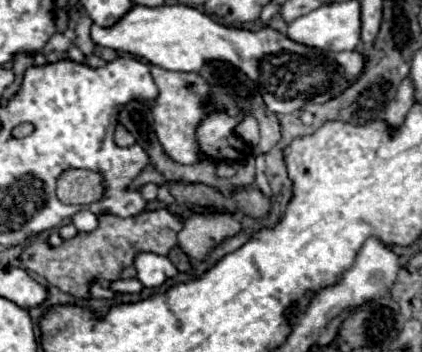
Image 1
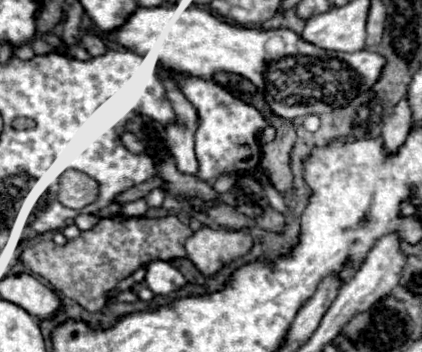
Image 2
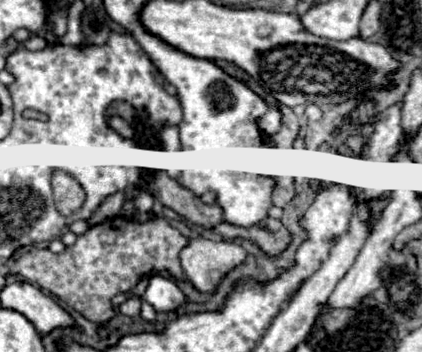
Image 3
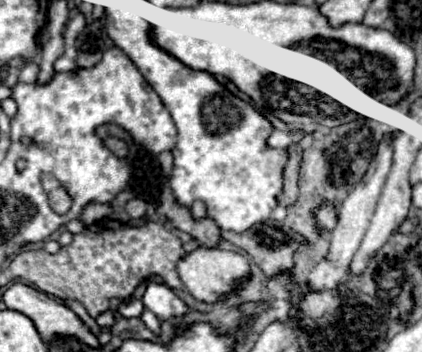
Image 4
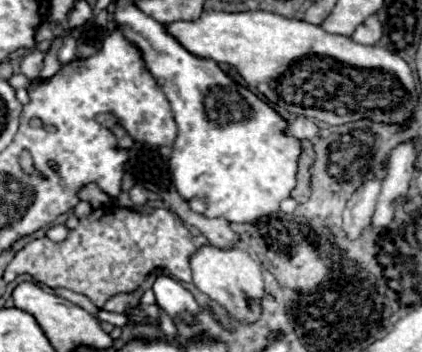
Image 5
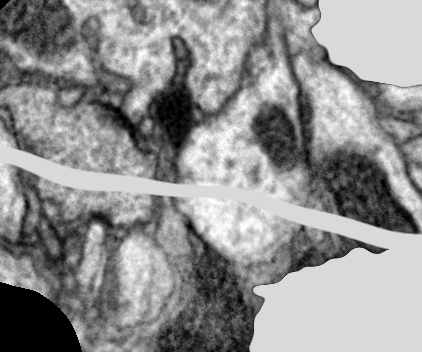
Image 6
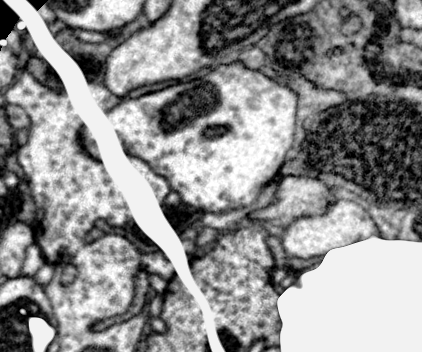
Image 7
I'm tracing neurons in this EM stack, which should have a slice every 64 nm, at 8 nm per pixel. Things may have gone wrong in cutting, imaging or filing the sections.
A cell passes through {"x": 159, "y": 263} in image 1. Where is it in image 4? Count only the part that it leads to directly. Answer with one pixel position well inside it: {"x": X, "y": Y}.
{"x": 163, "y": 303}

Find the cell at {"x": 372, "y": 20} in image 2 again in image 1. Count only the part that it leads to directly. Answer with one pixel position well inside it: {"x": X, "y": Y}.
{"x": 372, "y": 1}

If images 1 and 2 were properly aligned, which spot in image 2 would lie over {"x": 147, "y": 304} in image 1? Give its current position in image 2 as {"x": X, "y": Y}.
{"x": 151, "y": 306}

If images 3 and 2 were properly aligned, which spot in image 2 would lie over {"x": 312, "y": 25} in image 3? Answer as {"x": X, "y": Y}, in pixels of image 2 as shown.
{"x": 319, "y": 36}

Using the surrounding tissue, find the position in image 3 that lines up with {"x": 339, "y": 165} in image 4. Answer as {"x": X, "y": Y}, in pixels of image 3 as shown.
{"x": 342, "y": 144}

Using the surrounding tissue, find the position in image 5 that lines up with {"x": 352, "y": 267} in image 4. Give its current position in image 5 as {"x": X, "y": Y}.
{"x": 358, "y": 252}

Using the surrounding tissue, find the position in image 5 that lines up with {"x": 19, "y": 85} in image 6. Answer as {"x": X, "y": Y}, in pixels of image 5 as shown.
{"x": 16, "y": 256}

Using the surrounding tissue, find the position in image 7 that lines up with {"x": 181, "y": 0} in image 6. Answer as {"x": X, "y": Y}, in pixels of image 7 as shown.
{"x": 46, "y": 241}

